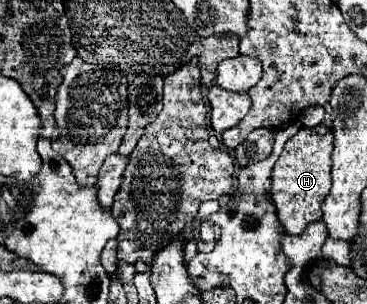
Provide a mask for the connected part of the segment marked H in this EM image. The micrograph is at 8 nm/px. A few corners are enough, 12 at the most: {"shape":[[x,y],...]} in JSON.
{"shape":[[301,127],[273,167],[289,235],[321,219],[333,133]]}

